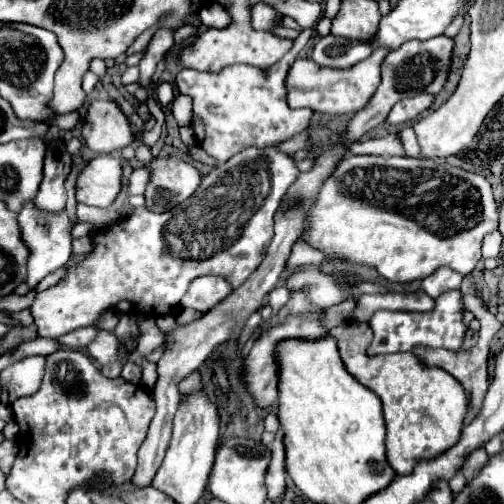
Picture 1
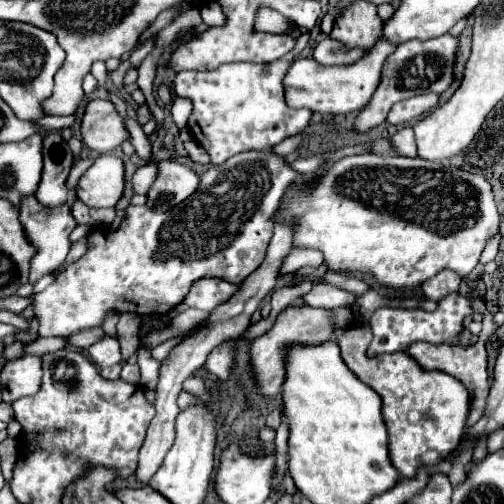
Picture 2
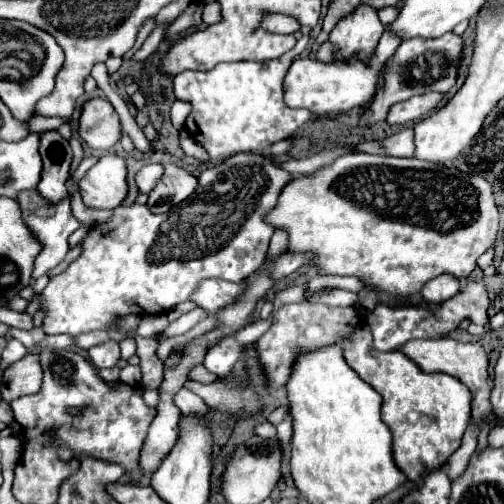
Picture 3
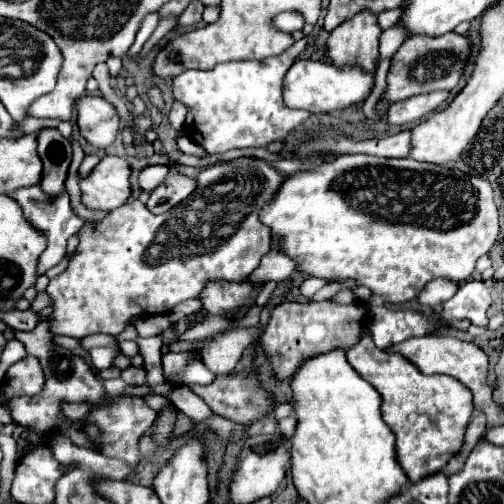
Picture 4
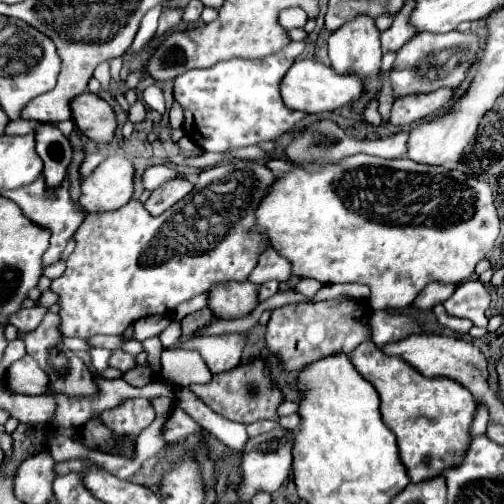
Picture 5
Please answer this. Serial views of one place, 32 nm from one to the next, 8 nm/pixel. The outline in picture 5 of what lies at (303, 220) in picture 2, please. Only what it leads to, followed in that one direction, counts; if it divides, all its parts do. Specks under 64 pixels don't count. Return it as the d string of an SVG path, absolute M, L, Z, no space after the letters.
M356 154L348 156L336 164L324 164L324 168L318 168L316 172L306 172L304 168L294 168L286 174L282 174L276 184L272 186L272 192L262 200L260 208L256 210L256 220L258 220L258 230L268 234L270 246L276 248L282 256L286 256L292 262L292 274L302 276L302 278L316 278L320 282L358 282L366 284L372 290L372 308L404 308L414 302L414 298L420 294L420 290L434 282L464 282L472 276L478 260L482 260L490 248L496 244L498 232L500 232L500 220L498 212L492 200L492 190L488 182L476 180L476 178L464 178L462 174L452 174L450 170L442 166L428 166L428 164L416 164L410 158L396 158L396 160L386 160L378 156L368 156L368 154Z

